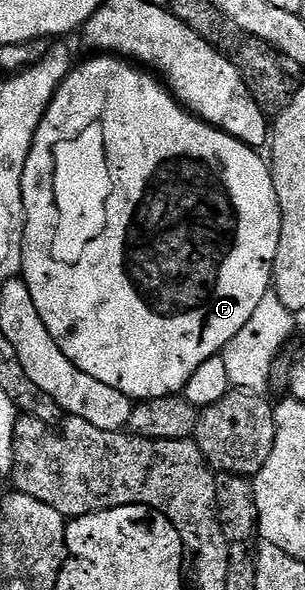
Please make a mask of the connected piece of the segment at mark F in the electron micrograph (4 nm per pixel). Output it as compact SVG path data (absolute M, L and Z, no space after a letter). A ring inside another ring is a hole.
M95 55L92 58L92 61L87 61L84 65L76 64L53 95L37 127L29 159L25 159L25 231L21 280L29 287L29 295L33 295L37 315L41 315L41 323L49 327L49 335L53 335L57 347L61 347L61 351L65 351L70 361L81 367L85 375L93 375L97 383L117 387L121 395L131 398L135 403L158 397L173 397L184 392L190 377L206 360L222 354L229 339L233 339L233 335L237 335L237 331L241 331L241 327L249 323L253 311L257 311L257 306L261 304L261 299L272 292L277 243L281 243L281 207L277 191L273 187L271 166L262 152L250 149L245 143L233 139L220 129L204 125L172 97L171 90L158 76L136 67L122 57ZM179 176L187 177L180 189ZM210 185L224 185L227 188L227 197L231 200L232 211L235 212L235 242L224 255L215 281L211 281L209 274L203 273L202 265L203 225L211 221L211 213L207 210L211 205Z

